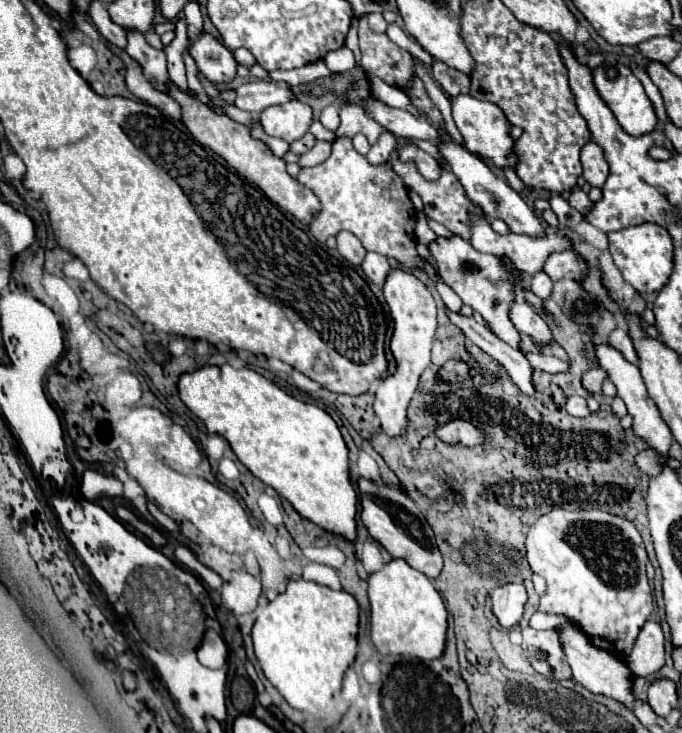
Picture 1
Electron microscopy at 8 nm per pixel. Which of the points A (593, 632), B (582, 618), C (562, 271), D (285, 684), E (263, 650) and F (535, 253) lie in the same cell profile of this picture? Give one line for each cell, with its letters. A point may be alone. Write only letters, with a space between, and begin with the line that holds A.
A B
C
D E
F

